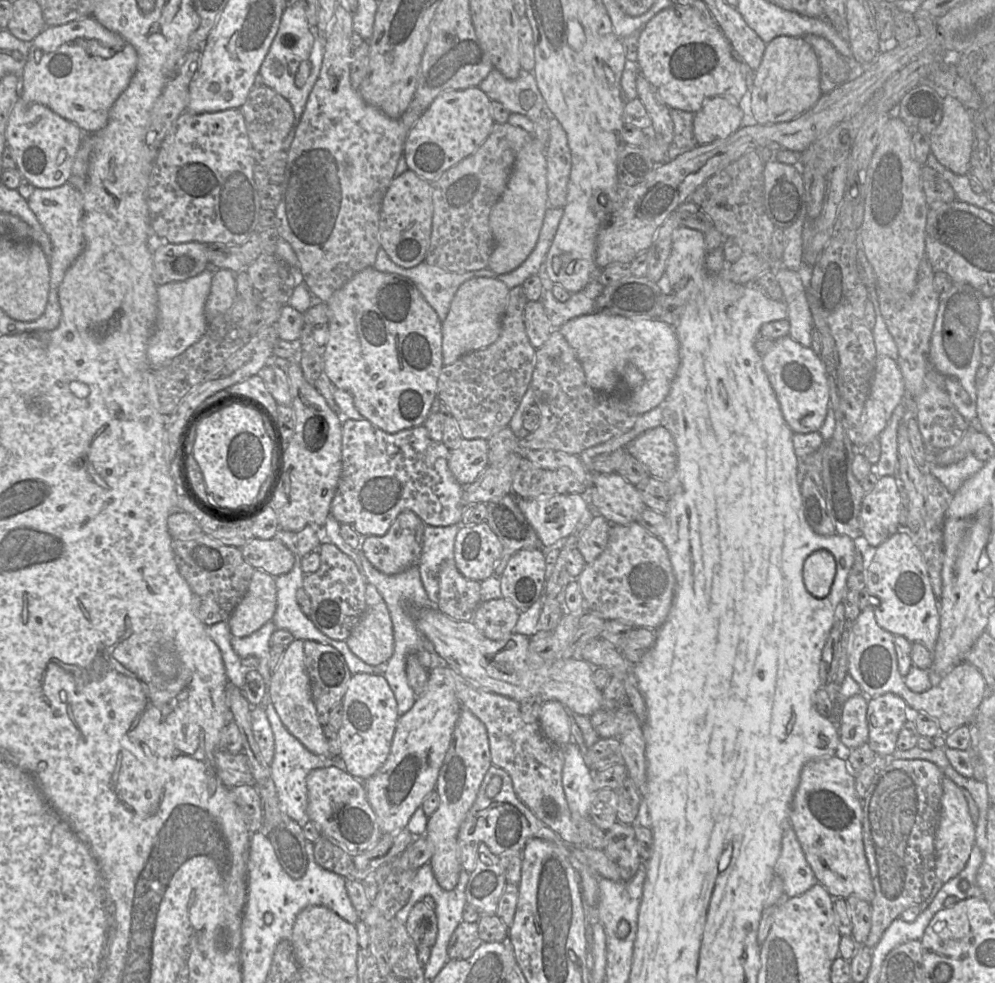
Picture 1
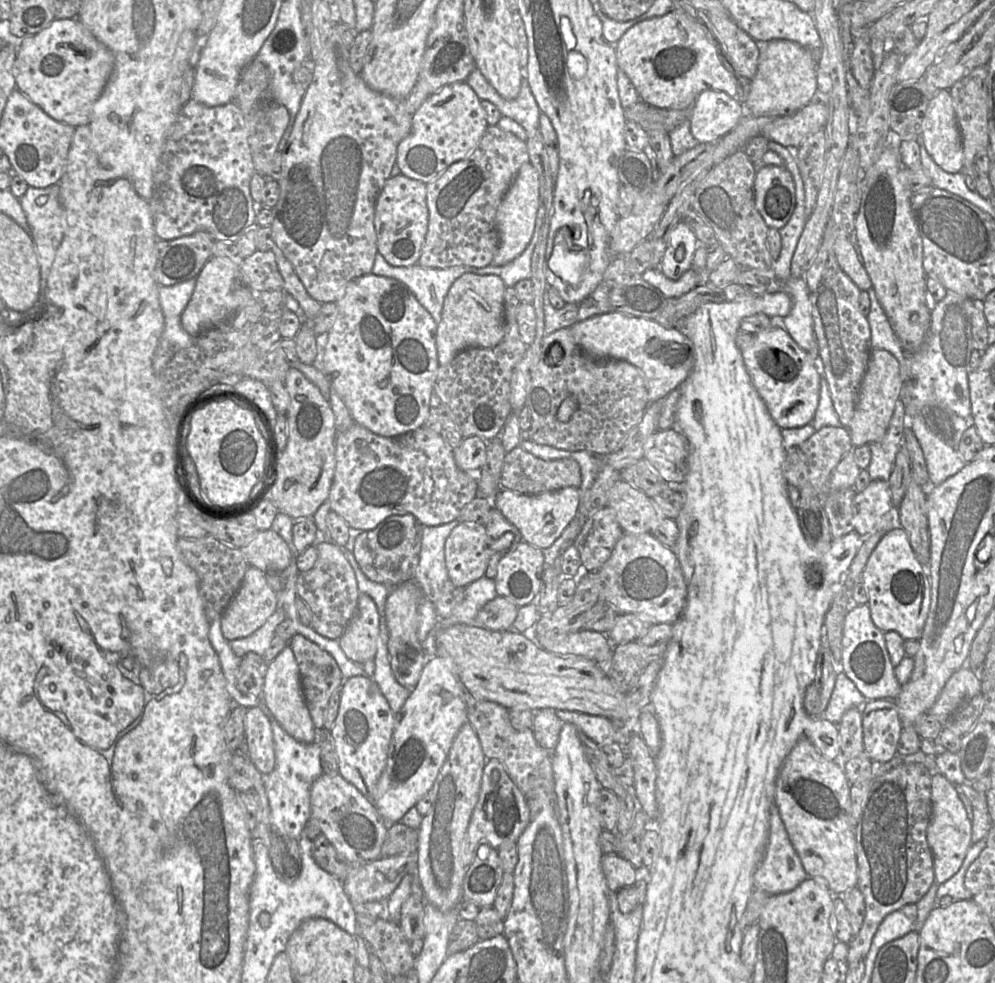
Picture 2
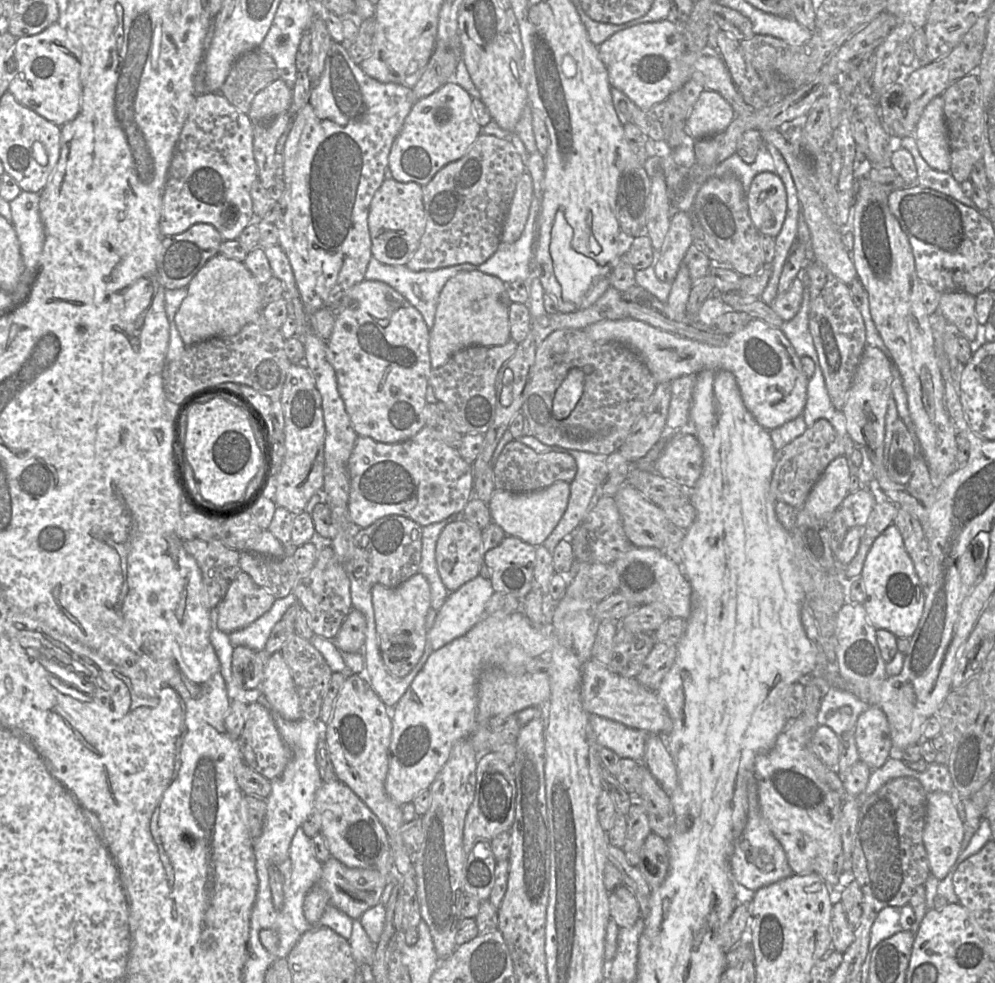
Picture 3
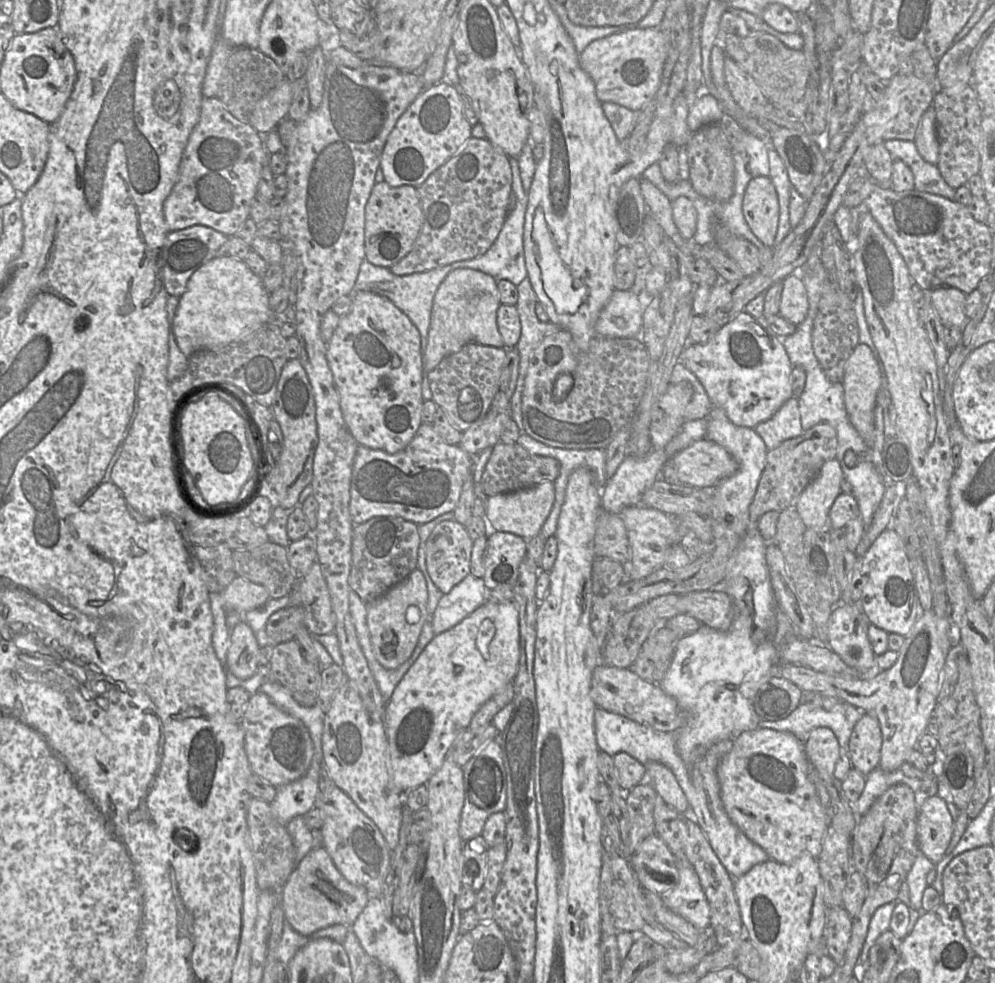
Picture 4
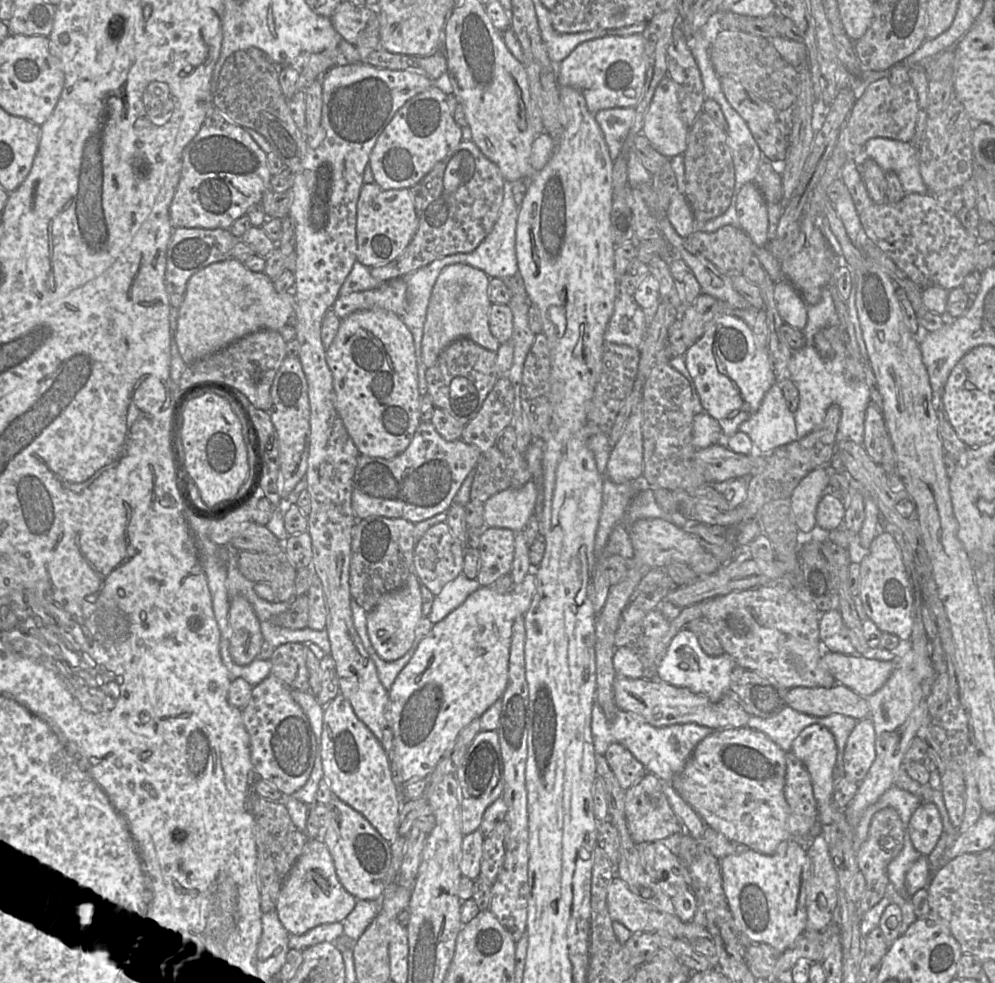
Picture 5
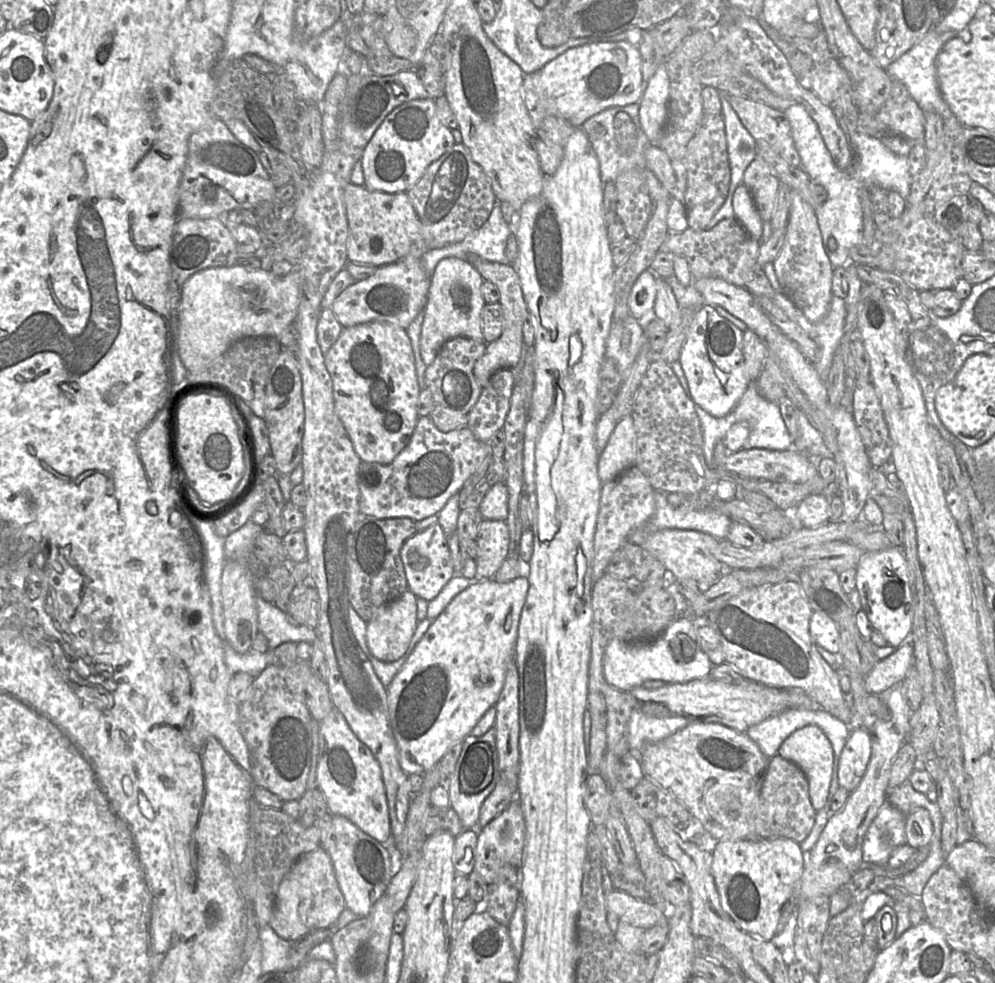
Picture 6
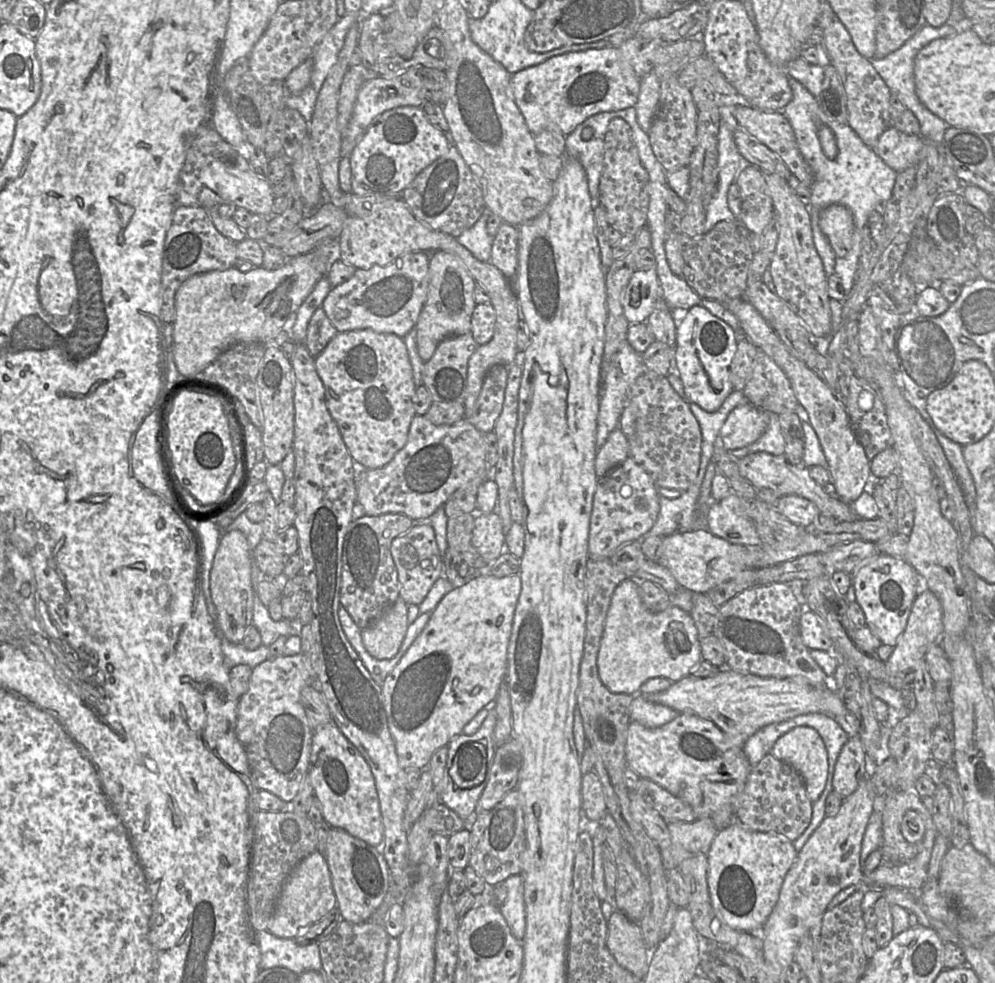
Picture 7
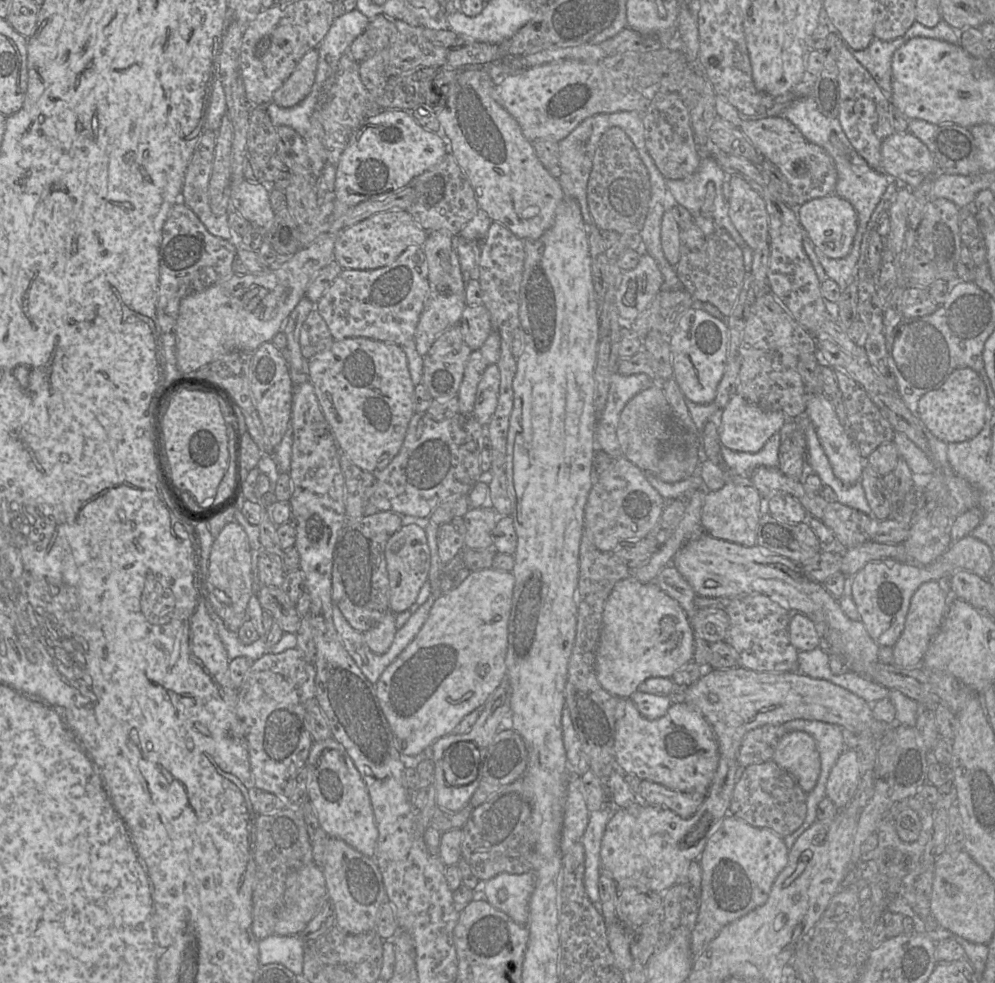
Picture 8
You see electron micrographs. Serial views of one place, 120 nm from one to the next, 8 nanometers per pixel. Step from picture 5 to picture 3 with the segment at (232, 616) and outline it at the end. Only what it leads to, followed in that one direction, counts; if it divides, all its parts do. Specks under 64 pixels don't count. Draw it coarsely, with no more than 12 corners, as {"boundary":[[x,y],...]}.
{"boundary":[[236,646],[232,673],[242,689],[260,687],[264,665],[256,651]]}

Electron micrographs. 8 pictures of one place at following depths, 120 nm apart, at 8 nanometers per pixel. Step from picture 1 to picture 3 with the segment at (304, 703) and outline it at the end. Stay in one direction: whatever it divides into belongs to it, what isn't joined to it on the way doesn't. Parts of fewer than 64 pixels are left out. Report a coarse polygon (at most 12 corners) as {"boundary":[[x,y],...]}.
{"boundary":[[280,651],[264,665],[260,689],[284,719],[303,718]]}

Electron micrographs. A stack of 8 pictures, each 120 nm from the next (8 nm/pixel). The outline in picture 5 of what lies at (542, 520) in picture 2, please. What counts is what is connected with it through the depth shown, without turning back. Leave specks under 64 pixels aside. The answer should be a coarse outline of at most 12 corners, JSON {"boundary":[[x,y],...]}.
{"boundary":[[535,480],[484,503],[486,526],[523,531],[538,496]]}

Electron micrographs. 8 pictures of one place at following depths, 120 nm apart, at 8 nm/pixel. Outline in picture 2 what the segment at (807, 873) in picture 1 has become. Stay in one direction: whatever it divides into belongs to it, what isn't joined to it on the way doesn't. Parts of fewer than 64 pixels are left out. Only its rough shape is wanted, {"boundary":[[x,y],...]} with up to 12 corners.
{"boundary":[[774,803],[755,890],[776,895],[808,877]]}

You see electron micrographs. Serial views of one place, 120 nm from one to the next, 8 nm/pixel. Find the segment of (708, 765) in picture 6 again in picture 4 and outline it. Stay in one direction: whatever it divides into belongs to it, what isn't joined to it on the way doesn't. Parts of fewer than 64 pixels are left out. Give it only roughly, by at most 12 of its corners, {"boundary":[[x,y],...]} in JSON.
{"boundary":[[760,727],[717,766],[727,815],[779,863],[829,823],[804,744]]}

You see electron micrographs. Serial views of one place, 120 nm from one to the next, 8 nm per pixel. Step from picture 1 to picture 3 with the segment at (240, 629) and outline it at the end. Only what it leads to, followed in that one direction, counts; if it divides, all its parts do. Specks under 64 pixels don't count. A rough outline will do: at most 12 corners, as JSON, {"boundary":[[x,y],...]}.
{"boundary":[[240,570],[216,608],[224,633],[245,628],[275,600]]}

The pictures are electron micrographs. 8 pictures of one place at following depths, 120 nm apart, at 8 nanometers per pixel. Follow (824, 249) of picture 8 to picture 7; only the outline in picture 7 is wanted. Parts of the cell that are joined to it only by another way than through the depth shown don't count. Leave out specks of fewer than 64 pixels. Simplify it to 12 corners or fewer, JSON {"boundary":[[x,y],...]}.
{"boundary":[[840,204],[819,213],[819,228],[837,258],[851,247],[851,211]]}

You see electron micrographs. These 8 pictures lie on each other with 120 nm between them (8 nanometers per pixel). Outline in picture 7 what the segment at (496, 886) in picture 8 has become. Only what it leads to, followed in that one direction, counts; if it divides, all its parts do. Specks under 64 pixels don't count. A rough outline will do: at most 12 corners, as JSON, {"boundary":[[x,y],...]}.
{"boundary":[[512,875],[502,883],[507,897],[498,906],[513,936],[526,930],[524,879]]}

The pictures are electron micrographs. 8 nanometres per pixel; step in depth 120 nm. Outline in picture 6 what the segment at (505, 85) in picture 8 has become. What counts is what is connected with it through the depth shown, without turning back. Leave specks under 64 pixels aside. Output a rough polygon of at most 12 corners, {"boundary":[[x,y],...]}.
{"boundary":[[590,43],[524,74],[535,129],[637,103],[636,45]]}

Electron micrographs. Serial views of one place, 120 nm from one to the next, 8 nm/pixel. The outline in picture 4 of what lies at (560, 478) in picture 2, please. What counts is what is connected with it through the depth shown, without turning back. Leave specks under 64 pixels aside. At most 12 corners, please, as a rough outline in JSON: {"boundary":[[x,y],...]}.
{"boundary":[[498,442],[481,477],[488,496],[554,482],[560,463]]}

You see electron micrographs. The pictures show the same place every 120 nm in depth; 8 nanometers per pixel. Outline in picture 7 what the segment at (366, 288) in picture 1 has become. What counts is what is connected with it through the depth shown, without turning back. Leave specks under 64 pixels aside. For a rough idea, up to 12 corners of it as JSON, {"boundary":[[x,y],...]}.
{"boundary":[[338,332],[315,357],[355,463],[406,444],[416,386],[403,338]]}

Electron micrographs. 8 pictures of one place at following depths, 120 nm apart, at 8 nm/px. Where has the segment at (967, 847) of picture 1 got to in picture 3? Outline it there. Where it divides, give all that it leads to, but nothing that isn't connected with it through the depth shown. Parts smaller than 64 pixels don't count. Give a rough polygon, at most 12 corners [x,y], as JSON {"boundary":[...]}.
{"boundary":[[948,793],[927,795],[923,843],[944,879],[962,852],[964,825]]}

